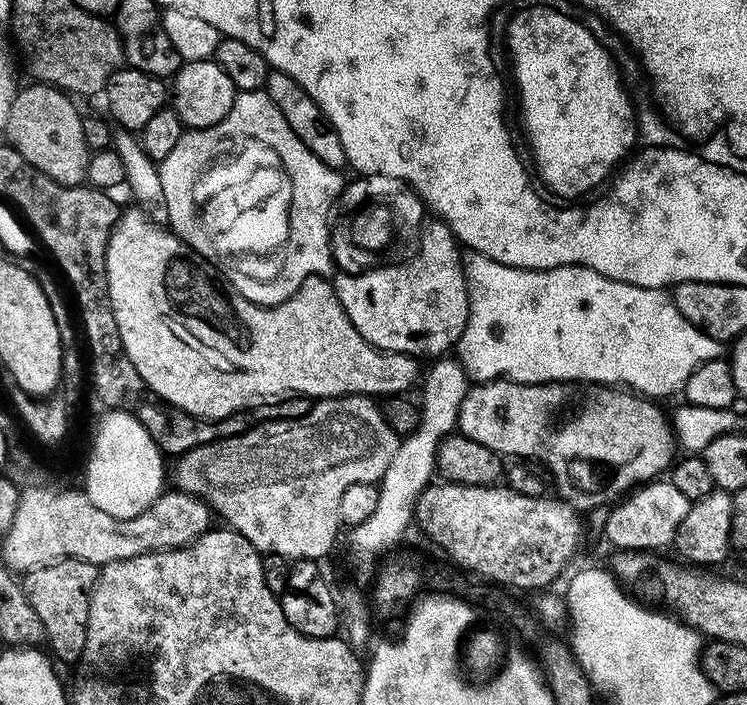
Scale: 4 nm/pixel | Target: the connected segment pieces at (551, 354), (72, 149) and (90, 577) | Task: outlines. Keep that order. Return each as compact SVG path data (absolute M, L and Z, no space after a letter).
M472 252L464 260L464 283L468 286L468 321L454 349L461 366L468 371L473 381L507 378L520 384L551 384L553 382L591 382L609 386L627 386L648 398L661 398L671 392L679 393L697 366L721 355L721 341L710 338L702 329L696 328L682 314L678 314L676 303L663 288L643 288L611 280L580 264L563 264L557 268L515 268L502 262L494 262L481 252Z
M32 82L29 88L21 87L10 106L5 124L7 143L30 162L42 174L62 186L81 187L88 174L90 149L82 138L82 112L72 105L73 97L68 92L53 88L51 84Z
M67 558L27 573L22 587L34 614L42 618L47 647L52 647L66 663L75 665L84 654L88 629L88 599L96 587L98 568L87 560Z

